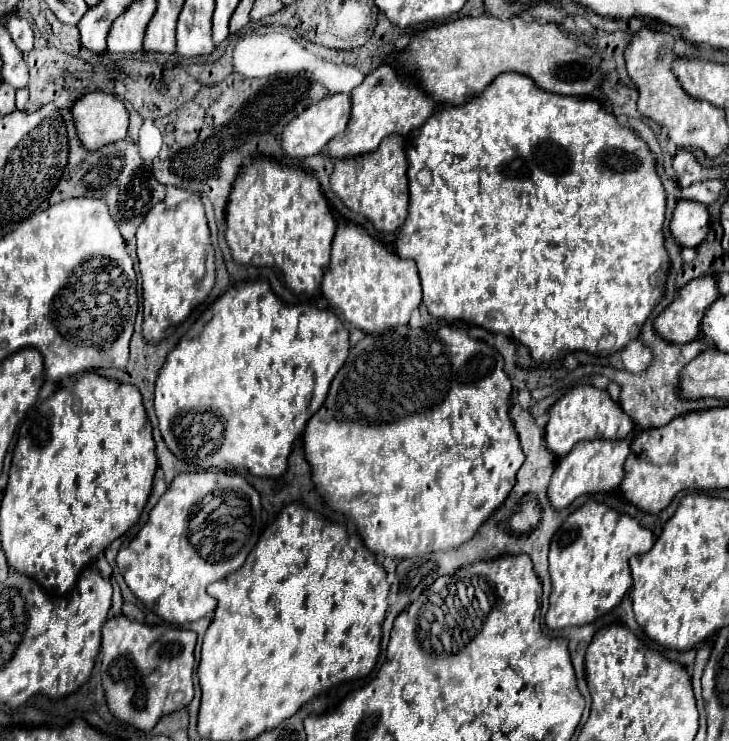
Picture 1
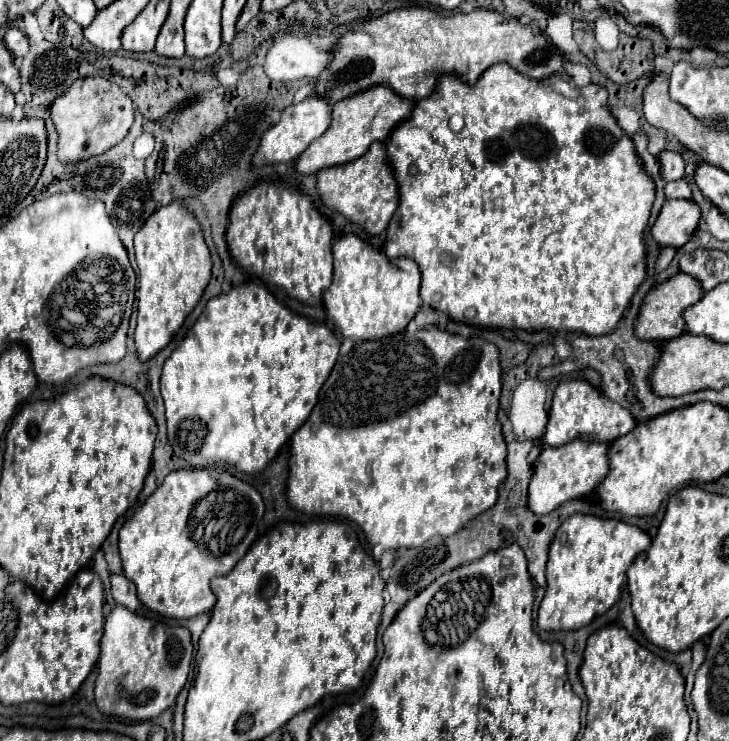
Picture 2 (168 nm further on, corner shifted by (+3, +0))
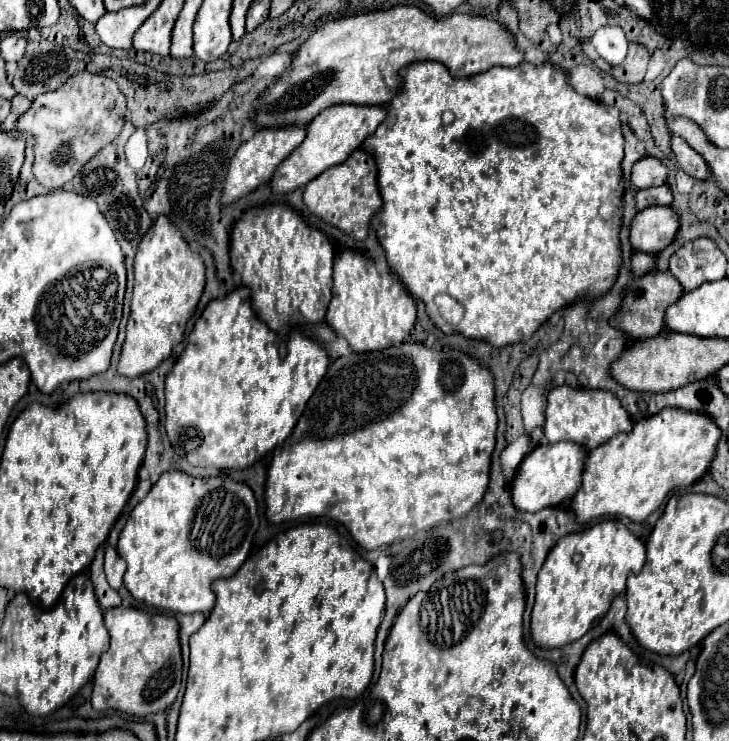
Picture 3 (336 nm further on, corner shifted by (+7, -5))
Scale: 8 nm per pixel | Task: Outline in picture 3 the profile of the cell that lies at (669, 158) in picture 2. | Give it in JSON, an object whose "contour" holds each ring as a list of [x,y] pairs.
{"contour":[[[644,156],[632,166],[630,180],[640,190],[640,188],[650,188],[650,186],[664,184],[666,176],[668,176],[668,168],[658,158]]]}

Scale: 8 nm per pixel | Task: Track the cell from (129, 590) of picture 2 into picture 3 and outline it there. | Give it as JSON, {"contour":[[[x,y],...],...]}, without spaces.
{"contour":[[[106,544],[106,560],[104,560],[104,570],[106,570],[106,578],[112,584],[112,588],[120,588],[122,584],[122,576],[126,572],[126,562],[118,556],[116,548]]]}

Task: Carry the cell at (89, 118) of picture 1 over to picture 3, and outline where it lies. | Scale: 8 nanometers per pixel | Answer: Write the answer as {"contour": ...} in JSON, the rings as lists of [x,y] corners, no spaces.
{"contour":[[[76,72],[58,90],[40,94],[30,108],[16,120],[16,130],[30,132],[34,136],[34,164],[32,172],[36,180],[56,190],[90,160],[106,144],[120,134],[124,126],[126,100],[112,78],[92,72]]]}

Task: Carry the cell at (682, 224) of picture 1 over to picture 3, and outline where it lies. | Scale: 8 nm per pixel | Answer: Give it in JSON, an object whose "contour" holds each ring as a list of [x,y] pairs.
{"contour":[[[652,206],[640,210],[630,224],[630,244],[634,250],[658,254],[678,232],[678,216],[670,206]]]}

